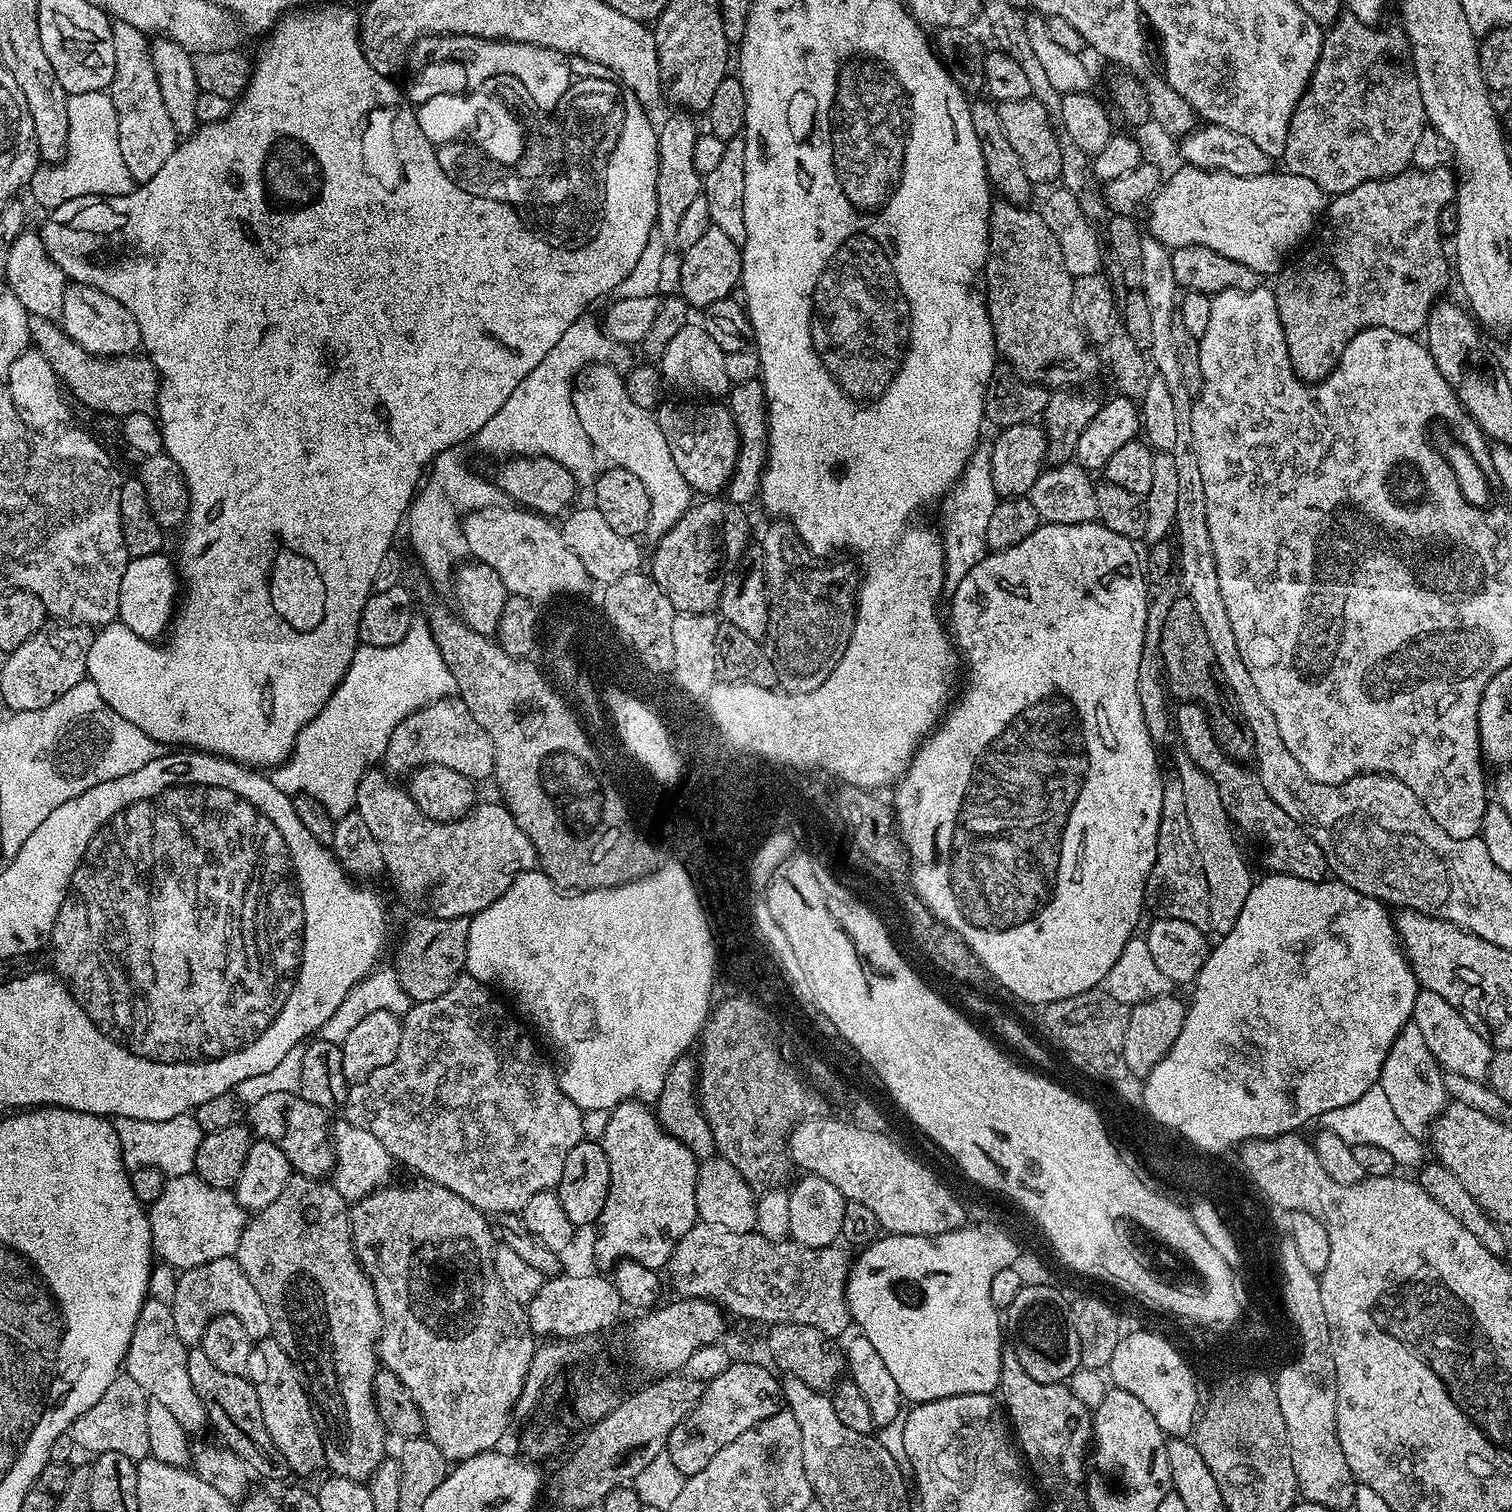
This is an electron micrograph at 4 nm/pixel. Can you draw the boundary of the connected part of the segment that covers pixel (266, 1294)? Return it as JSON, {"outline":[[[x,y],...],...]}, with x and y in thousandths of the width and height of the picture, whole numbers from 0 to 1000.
{"outline":[[[194,776],[189,782],[187,790],[184,790],[184,792],[181,792],[181,795],[179,795],[179,798],[176,798],[172,802],[169,802],[162,809],[160,813],[160,819],[157,819],[155,831],[156,834],[160,837],[163,845],[165,845],[165,848],[168,850],[168,853],[171,853],[171,856],[173,858],[173,862],[176,863],[176,866],[179,869],[179,886],[185,888],[187,893],[189,893],[190,897],[196,901],[196,905],[198,906],[198,909],[201,913],[201,919],[204,923],[204,927],[206,929],[206,935],[213,951],[214,968],[216,971],[218,971],[216,973],[219,976],[231,978],[232,979],[239,980],[245,979],[251,968],[255,965],[255,960],[254,960],[255,948],[254,946],[254,941],[250,938],[248,924],[249,909],[250,907],[250,887],[251,886],[251,878],[254,875],[253,874],[251,864],[250,864],[250,858],[247,856],[247,851],[245,848],[243,843],[241,843],[241,839],[238,837],[238,833],[235,831],[235,825],[233,823],[231,794],[228,794],[226,790],[224,790],[224,787],[219,782],[215,782],[214,780],[206,778]]]}

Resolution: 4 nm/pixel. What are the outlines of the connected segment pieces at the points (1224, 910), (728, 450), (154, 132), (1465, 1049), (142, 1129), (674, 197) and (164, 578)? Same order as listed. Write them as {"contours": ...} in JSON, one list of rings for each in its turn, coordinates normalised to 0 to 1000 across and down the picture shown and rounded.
{"contours":[[[[782,496],[778,497],[777,515],[782,517],[782,526],[784,530],[784,541],[787,543],[787,549],[790,552],[790,560],[792,560],[792,565],[795,567],[795,578],[798,578],[799,587],[799,599],[800,599],[801,616],[804,618],[813,616],[821,604],[821,599],[827,592],[829,579],[823,569],[823,563],[817,556],[818,548],[812,536],[808,533],[806,520],[794,509]]],[[[441,265],[433,271],[433,274],[438,287],[440,287],[440,295],[443,295],[446,308],[451,311],[451,316],[454,316],[458,326],[478,326],[487,312],[487,304],[489,300],[489,288],[483,269],[479,266],[446,267]]],[[[76,14],[74,22],[75,52],[73,63],[78,75],[78,97],[81,99],[81,107],[83,107],[83,112],[86,112],[88,120],[93,122],[99,120],[99,118],[102,118],[102,115],[107,112],[110,104],[116,101],[118,89],[112,79],[112,73],[107,67],[99,24],[82,14]]],[[[939,655],[937,658],[933,677],[940,681],[940,687],[943,687],[943,692],[946,692],[946,697],[952,703],[956,710],[981,715],[984,710],[984,706],[988,698],[987,691],[981,682],[976,683],[973,674],[965,667],[959,665],[954,657]]],[[[122,737],[107,741],[89,741],[77,738],[75,743],[79,762],[82,764],[83,771],[85,773],[91,771],[104,771],[104,774],[107,774],[111,779],[124,778],[128,774],[128,763],[131,763],[131,758],[136,750],[131,745],[129,737]]],[[[452,73],[445,73],[445,77],[440,81],[439,83],[436,83],[435,89],[434,91],[434,105],[435,106],[435,110],[433,114],[433,118],[434,120],[434,151],[435,151],[436,155],[438,156],[440,159],[446,159],[447,155],[448,155],[448,149],[451,147],[451,142],[454,142],[454,138],[456,137],[456,134],[459,134],[459,131],[462,131],[464,129],[464,116],[459,111],[459,97],[462,91],[462,85],[460,86],[460,82],[457,76]]],[[[104,364],[102,366],[87,368],[83,374],[83,380],[81,380],[81,388],[78,390],[79,412],[86,414],[89,419],[91,419],[95,423],[103,424],[112,417],[115,403],[118,399],[118,376],[114,368],[108,367],[108,364]]]]}

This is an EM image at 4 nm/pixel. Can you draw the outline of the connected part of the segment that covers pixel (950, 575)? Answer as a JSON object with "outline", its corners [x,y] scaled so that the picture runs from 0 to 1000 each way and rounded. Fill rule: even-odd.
{"outline":[[[646,296],[643,302],[640,304],[637,313],[632,322],[627,326],[624,331],[624,349],[623,349],[623,356],[624,358],[624,390],[629,393],[636,382],[649,372],[655,363],[652,358],[652,348],[655,342],[657,341],[660,333],[660,329],[657,324],[657,313],[655,311],[656,300],[653,296]]]}

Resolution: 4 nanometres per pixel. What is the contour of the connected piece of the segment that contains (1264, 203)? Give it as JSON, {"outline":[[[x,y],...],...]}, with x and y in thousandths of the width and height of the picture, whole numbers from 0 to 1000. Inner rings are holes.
{"outline":[[[780,110],[773,119],[772,117],[768,121],[759,136],[759,153],[773,165],[782,163],[798,163],[800,165],[806,165],[806,168],[811,168],[811,171],[816,171],[816,173],[821,173],[821,176],[827,176],[827,179],[843,181],[853,171],[852,167],[856,167],[857,161],[862,162],[868,155],[876,138],[876,127],[869,123],[866,118],[856,116],[851,112],[842,112],[834,116],[819,116]]]}

